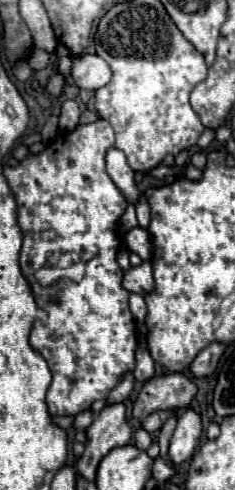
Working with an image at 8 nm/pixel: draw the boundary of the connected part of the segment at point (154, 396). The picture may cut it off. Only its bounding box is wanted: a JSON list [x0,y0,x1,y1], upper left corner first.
[133,374,197,422]

